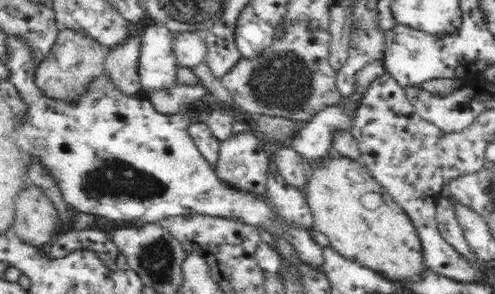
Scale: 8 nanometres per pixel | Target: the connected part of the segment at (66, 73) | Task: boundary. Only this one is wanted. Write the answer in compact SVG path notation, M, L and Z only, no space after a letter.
M61 27L54 47L38 64L34 84L50 98L72 102L85 91L86 85L105 70L106 54L109 49L93 37L84 35L76 28Z

